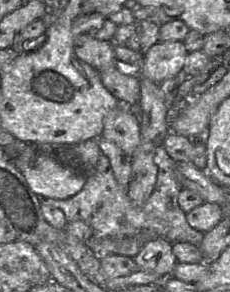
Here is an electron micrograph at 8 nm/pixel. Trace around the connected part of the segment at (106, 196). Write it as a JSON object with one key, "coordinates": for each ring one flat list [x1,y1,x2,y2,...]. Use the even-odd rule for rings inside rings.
{"coordinates":[[163,146,156,149,154,155,157,178,150,196,141,206,135,206,127,194,127,186,120,185,110,168,109,159,100,154,96,172,87,178,84,186,74,196,66,199,40,198,41,206,48,204,64,212,67,223,83,220,91,225,93,231,87,240,87,245,99,260,110,254,120,254,135,257,140,251,136,243,123,243,123,238,135,235,141,230,157,232,171,243,188,242,201,244,204,233,191,227,186,219,186,213,178,204,178,195,183,188,177,178,176,161,166,152]]}

